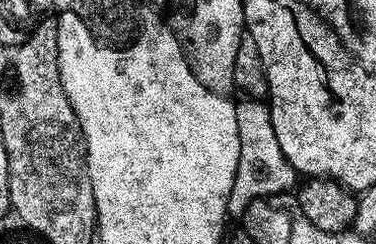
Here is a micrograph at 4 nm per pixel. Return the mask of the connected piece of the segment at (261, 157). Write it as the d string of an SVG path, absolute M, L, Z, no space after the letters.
M239 98L233 111L236 113L236 125L240 133L240 161L236 165L236 181L232 181L232 193L226 209L231 216L240 217L244 209L252 205L252 201L293 192L296 187L296 172L284 157L280 141L276 141L276 129L272 127L270 109L263 100Z

